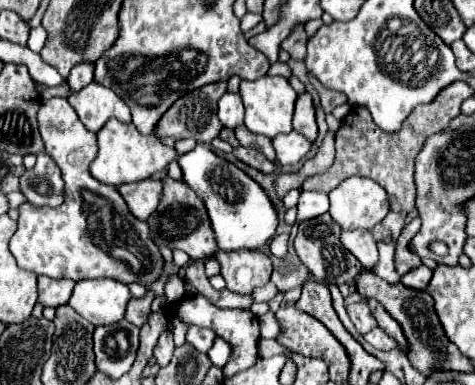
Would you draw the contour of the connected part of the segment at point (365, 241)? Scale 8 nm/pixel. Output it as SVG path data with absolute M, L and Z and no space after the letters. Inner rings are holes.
M342 230L340 236L346 250L350 250L364 268L372 268L378 262L378 248L376 240L372 238L370 230Z

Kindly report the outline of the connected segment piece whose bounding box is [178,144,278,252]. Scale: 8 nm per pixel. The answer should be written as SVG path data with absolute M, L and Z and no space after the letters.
M198 144L188 154L182 154L178 158L178 164L182 168L186 184L206 204L220 250L226 250L226 252L242 250L242 248L256 250L256 248L262 248L274 236L278 226L276 208L272 206L264 190L252 178L248 178L240 168L216 156L212 150L208 150L202 144Z

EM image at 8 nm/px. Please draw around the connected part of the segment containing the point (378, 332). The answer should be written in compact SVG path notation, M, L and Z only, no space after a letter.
M374 328L374 330L370 330L366 336L366 342L370 342L372 346L376 346L376 348L382 348L382 350L392 350L392 348L396 348L398 344L396 344L396 340L392 340L392 336L388 336L382 328Z

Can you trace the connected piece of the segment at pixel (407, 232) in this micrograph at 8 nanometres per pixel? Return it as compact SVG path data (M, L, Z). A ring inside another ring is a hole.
M414 218L398 236L396 240L396 272L402 276L406 272L410 272L412 268L420 266L420 258L410 252L410 240L416 236L416 232L420 230L420 220Z

